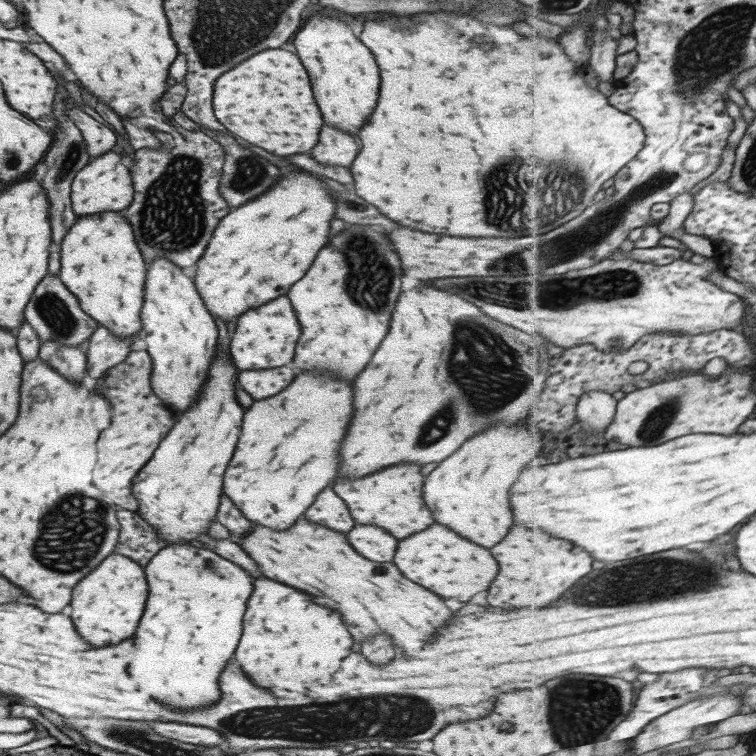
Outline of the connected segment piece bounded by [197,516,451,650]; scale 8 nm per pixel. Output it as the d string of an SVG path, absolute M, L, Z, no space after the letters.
M303 516L285 530L280 531L253 523L247 534L238 540L238 544L231 542L229 538L213 539L207 533L200 534L197 540L199 544L203 544L203 548L213 551L221 558L234 562L246 570L253 580L265 577L273 578L275 582L285 582L287 586L293 586L297 590L310 594L314 603L323 604L323 606L339 612L345 628L349 630L351 638L357 642L363 642L377 633L387 633L389 638L393 640L395 648L409 650L413 642L423 642L423 640L431 638L435 634L437 626L443 626L451 618L451 612L449 612L449 608L445 608L441 598L437 598L429 590L409 582L409 579L405 578L392 562L376 563L363 558L347 542L346 535L309 522Z

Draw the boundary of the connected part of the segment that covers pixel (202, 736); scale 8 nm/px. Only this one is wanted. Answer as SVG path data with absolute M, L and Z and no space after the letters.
M157 721L149 727L159 736L187 744L219 747L219 744L223 744L224 741L224 738L216 730L211 730L205 726Z

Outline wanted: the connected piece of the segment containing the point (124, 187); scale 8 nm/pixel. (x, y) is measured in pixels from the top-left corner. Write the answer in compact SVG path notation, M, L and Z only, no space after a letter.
M108 150L77 171L70 184L71 208L75 218L105 211L117 212L132 201L133 189L129 166L119 153Z

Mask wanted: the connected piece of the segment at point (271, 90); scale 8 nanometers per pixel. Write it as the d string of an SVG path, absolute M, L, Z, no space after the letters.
M263 50L259 54L253 54L249 60L237 64L235 68L227 70L215 80L213 86L213 114L219 124L223 124L229 132L235 136L247 140L253 146L259 146L275 156L289 156L289 154L301 154L315 146L319 126L323 124L319 108L313 100L313 92L307 80L307 74L297 60L295 54L287 50Z

